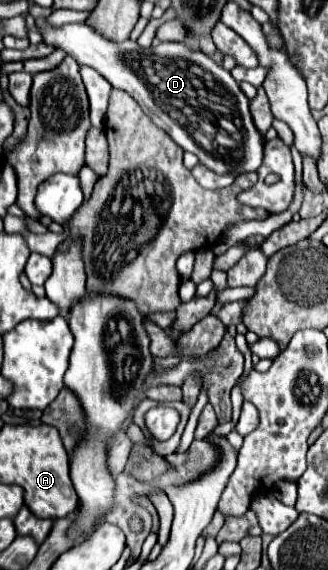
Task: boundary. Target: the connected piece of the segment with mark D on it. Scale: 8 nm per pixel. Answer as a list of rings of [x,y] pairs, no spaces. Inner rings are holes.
[[[44,16],[36,18],[36,26],[48,46],[64,50],[78,64],[96,68],[114,88],[128,92],[178,146],[196,154],[204,166],[220,174],[244,174],[260,168],[264,142],[252,124],[248,98],[232,74],[206,54],[188,52],[182,42],[160,42],[150,48],[140,48],[132,40],[112,42],[88,24],[52,26]],[[200,134],[208,138],[210,152],[202,148]]]

